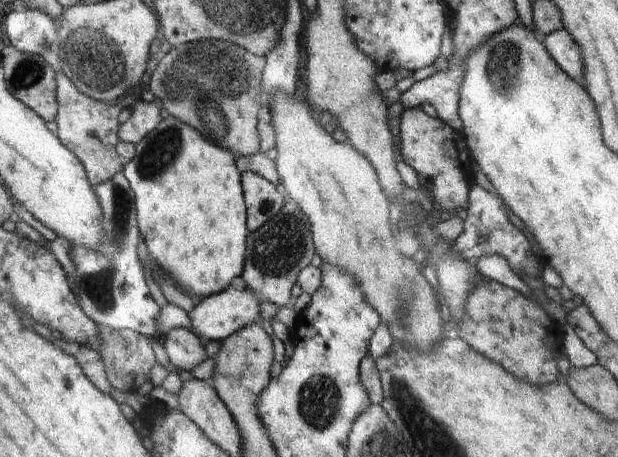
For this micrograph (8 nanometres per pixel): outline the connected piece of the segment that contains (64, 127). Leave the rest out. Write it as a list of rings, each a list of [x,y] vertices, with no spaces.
[[[60,70],[56,73],[57,101],[59,113],[56,117],[57,137],[68,147],[87,170],[89,183],[94,188],[105,183],[119,172],[123,171],[125,161],[117,153],[119,121],[117,117],[121,110],[116,104],[100,102],[90,97],[73,85],[72,81]]]

